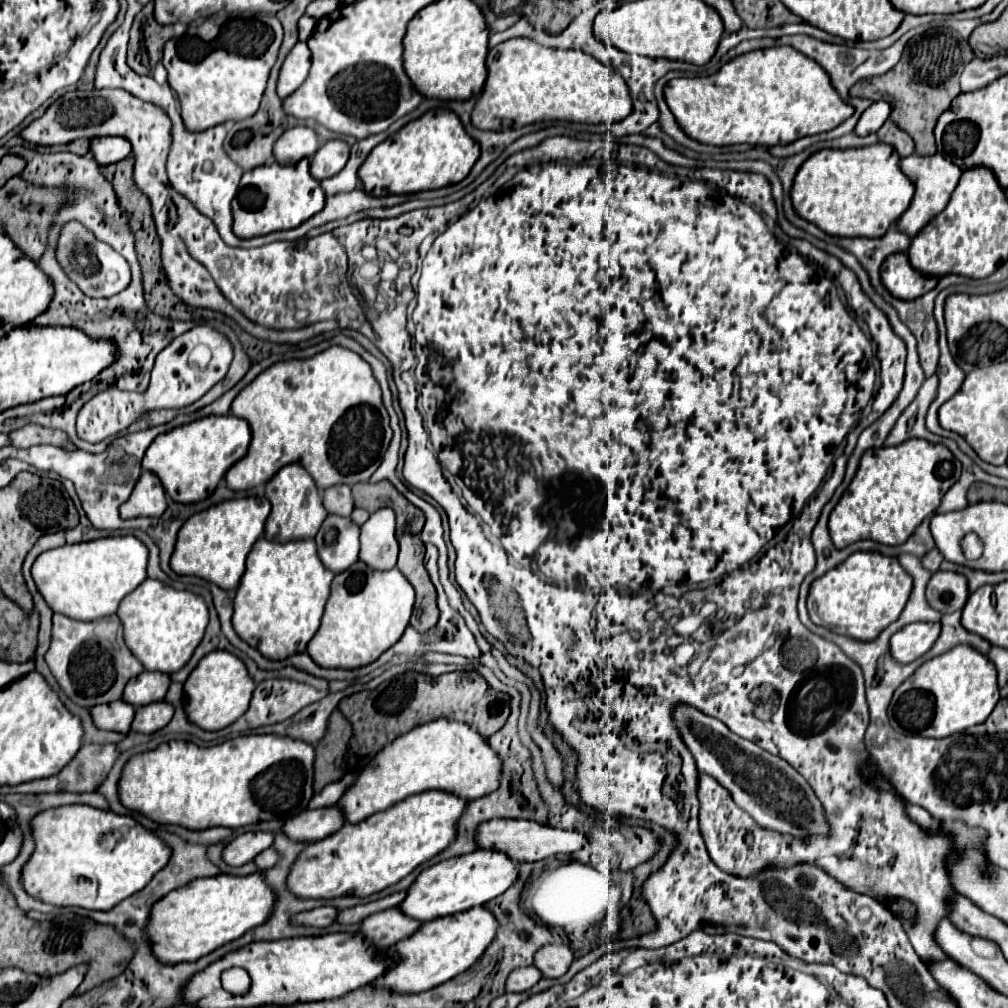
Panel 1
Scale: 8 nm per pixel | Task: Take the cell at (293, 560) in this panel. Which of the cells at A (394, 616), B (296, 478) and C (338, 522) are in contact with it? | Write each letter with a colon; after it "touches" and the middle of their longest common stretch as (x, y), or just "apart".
A: touches (322, 615)
B: touches (287, 541)
C: touches (321, 559)

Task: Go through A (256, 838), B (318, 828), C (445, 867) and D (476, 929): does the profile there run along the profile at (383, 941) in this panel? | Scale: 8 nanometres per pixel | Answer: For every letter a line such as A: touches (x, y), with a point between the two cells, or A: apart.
A: apart
B: apart
C: touches (409, 915)
D: touches (405, 938)

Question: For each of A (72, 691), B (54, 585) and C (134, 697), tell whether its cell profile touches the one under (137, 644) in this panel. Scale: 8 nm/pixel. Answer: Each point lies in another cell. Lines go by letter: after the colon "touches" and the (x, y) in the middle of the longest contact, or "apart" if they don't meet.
A: touches (127, 645)
B: touches (130, 593)
C: touches (158, 671)

